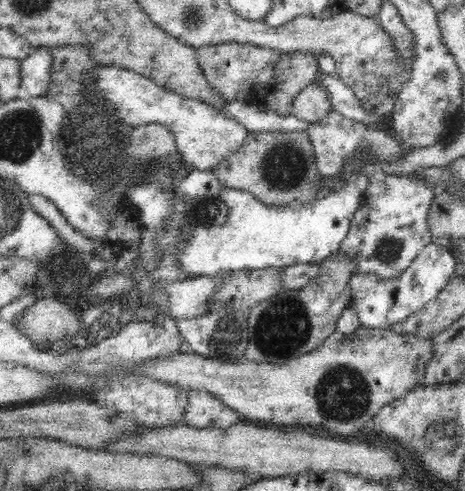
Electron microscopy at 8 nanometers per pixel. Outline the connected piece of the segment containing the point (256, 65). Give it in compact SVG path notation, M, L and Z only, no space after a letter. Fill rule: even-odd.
M227 42L198 48L196 55L209 85L228 102L233 102L265 93L268 86L273 83L274 70L282 53L254 44Z

